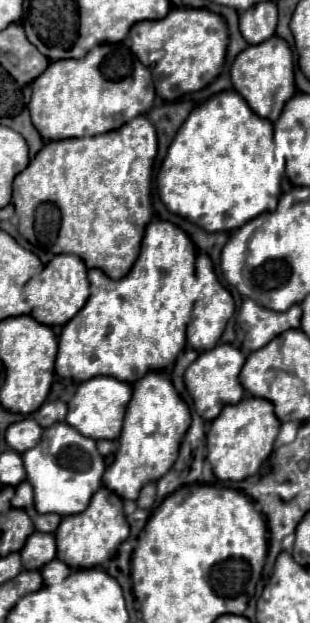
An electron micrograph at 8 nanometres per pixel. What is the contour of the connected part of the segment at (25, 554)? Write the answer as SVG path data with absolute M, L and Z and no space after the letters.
M34 531L26 545L20 551L24 569L40 569L50 559L56 557L56 541L54 535L42 535L40 531Z

